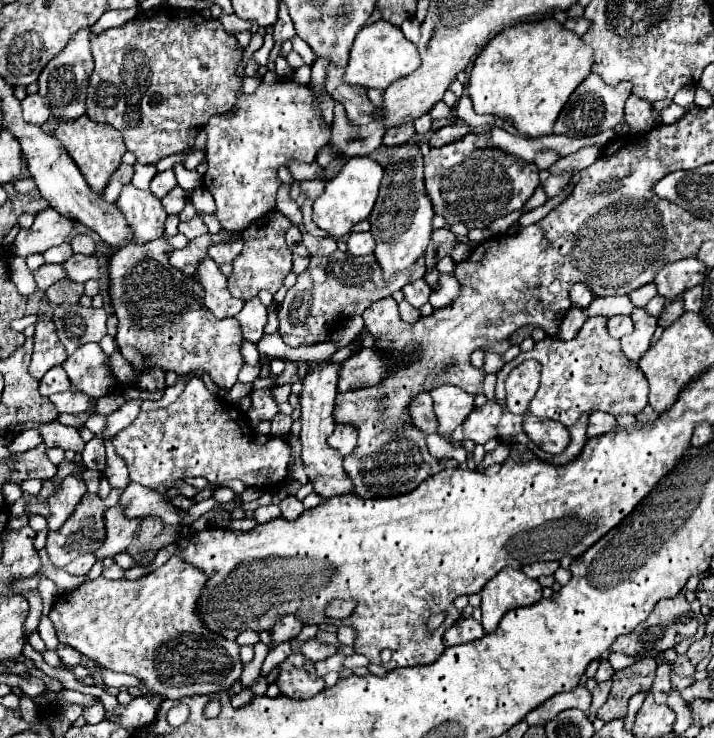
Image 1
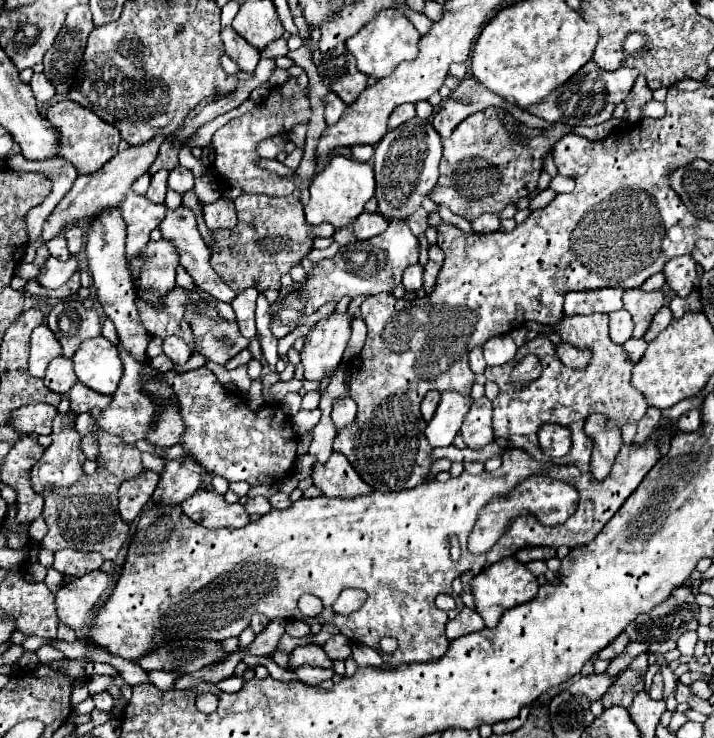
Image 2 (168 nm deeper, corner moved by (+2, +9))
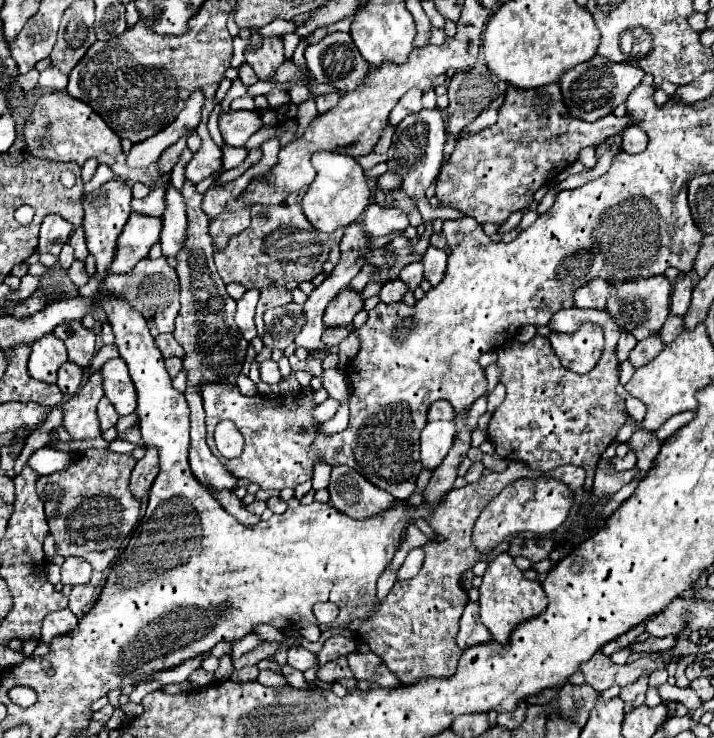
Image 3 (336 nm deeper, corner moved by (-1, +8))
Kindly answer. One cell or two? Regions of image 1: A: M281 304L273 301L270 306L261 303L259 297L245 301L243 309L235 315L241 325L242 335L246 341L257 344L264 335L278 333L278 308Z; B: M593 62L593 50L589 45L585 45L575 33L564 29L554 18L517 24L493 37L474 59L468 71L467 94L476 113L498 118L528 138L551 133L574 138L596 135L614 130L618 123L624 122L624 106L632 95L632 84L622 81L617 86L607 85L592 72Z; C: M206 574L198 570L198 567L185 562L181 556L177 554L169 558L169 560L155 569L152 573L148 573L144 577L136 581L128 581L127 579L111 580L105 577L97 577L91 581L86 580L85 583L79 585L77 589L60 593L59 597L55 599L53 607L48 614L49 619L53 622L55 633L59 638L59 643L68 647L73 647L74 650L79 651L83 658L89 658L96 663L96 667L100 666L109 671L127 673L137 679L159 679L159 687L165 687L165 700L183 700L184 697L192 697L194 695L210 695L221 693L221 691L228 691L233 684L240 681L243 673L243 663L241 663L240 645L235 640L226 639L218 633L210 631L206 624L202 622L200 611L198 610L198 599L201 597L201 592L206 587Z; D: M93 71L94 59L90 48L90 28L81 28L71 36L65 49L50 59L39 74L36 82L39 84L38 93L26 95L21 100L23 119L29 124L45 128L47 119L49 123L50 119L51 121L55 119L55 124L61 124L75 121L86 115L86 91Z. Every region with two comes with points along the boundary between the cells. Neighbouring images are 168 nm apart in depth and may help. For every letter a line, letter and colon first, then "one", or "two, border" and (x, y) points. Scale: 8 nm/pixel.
A: two, border (268, 306), (267, 319), (262, 330), (264, 334)
B: two, border (592, 72), (572, 91), (562, 106), (553, 124), (553, 132)
C: one
D: two, border (37, 94), (49, 108), (51, 118)

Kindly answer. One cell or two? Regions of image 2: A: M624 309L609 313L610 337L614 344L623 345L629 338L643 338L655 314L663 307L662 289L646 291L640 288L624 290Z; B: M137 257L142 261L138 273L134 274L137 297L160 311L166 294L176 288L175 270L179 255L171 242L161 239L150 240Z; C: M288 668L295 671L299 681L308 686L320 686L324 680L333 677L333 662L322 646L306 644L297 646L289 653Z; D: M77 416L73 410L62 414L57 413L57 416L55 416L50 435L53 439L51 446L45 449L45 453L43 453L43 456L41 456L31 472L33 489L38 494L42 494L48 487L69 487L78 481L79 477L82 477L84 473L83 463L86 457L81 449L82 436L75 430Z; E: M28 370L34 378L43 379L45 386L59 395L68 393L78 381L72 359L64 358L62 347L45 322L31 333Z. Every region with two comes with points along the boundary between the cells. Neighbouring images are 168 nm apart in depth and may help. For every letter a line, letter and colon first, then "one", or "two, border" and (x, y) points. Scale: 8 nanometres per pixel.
A: two, border (623, 309), (631, 316), (633, 323), (632, 336)
B: one
C: two, border (332, 669), (330, 667), (304, 664), (299, 665), (294, 670)
D: one
E: two, border (61, 355), (48, 365), (43, 378)

